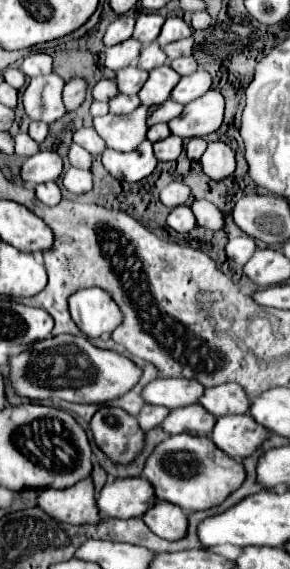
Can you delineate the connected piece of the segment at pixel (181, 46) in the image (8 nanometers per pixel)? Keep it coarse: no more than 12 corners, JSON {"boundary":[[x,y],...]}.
{"boundary":[[193,37],[165,45],[169,61],[191,55]]}

